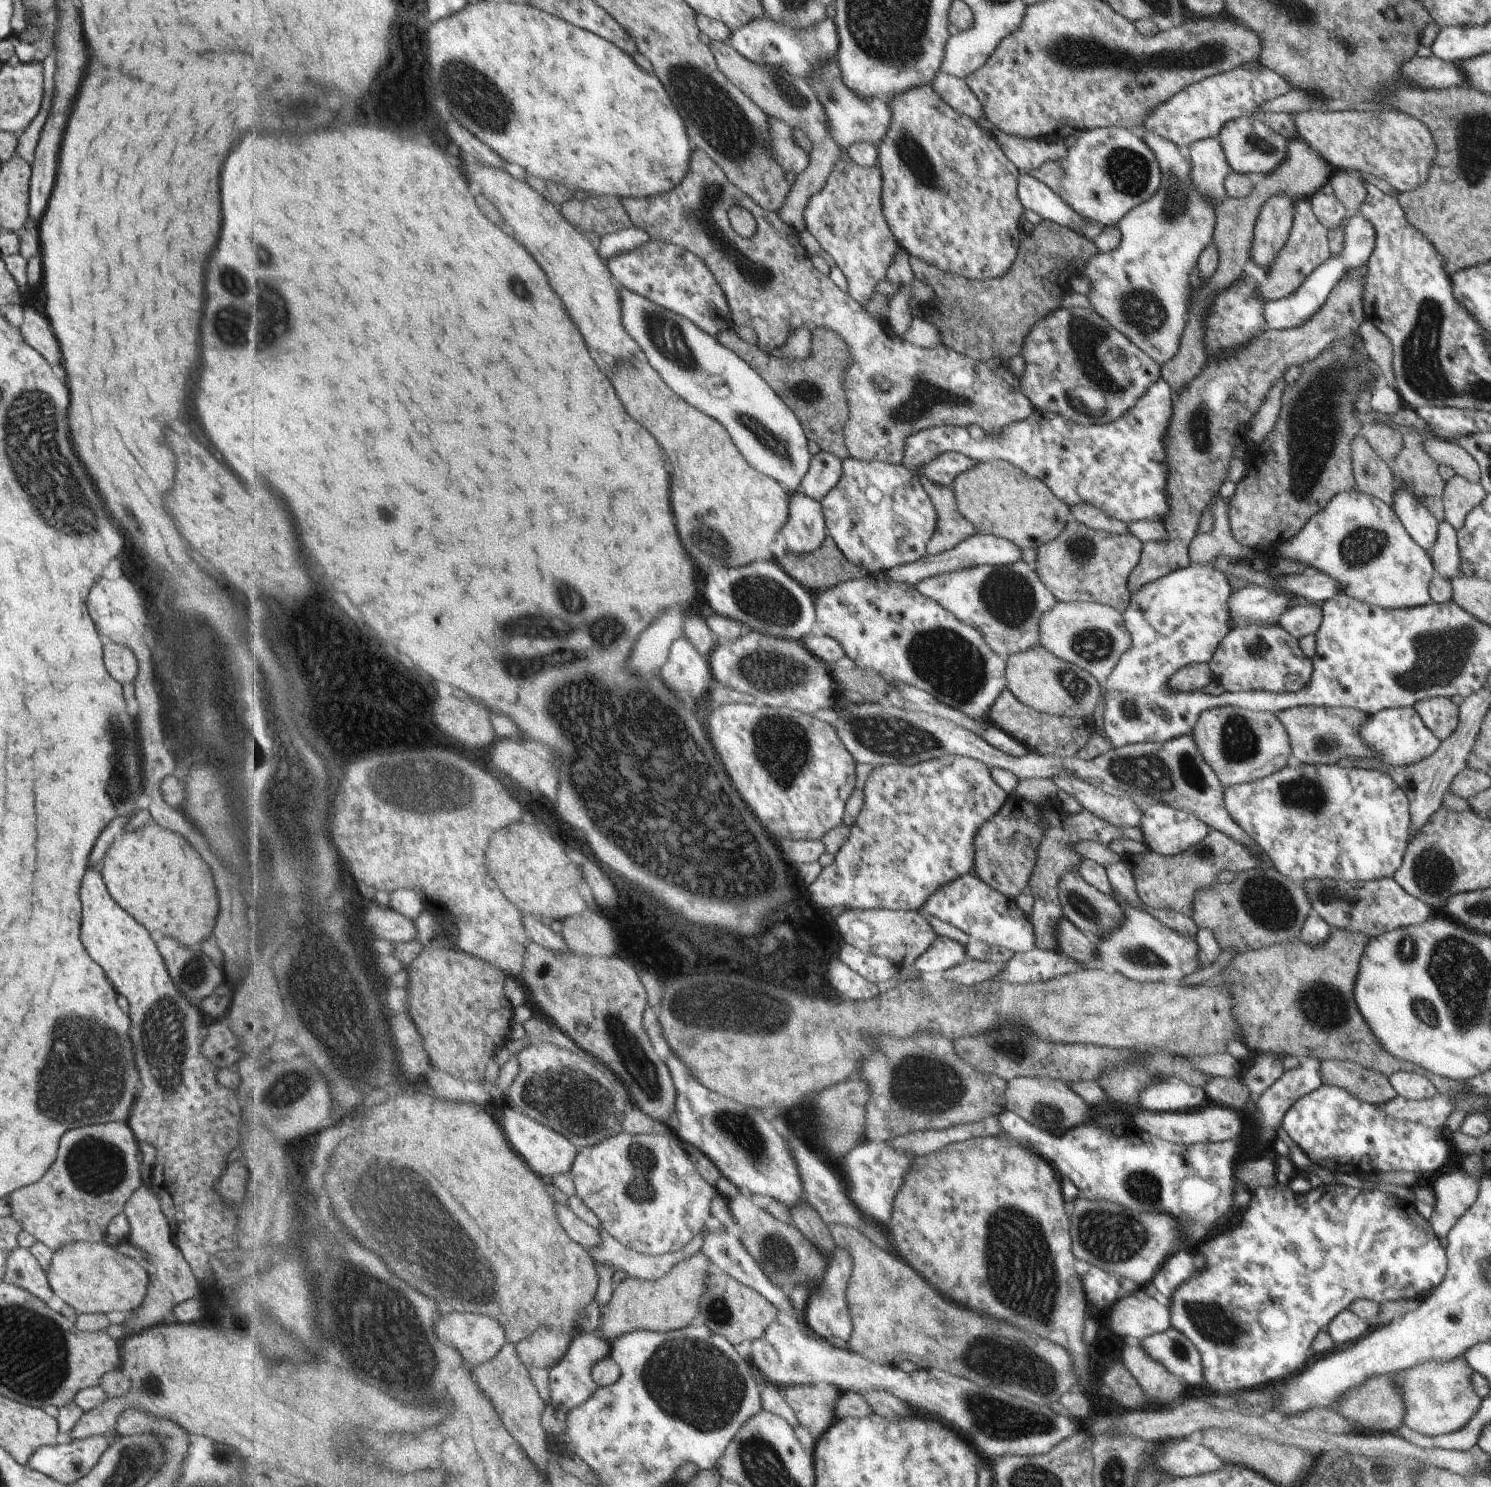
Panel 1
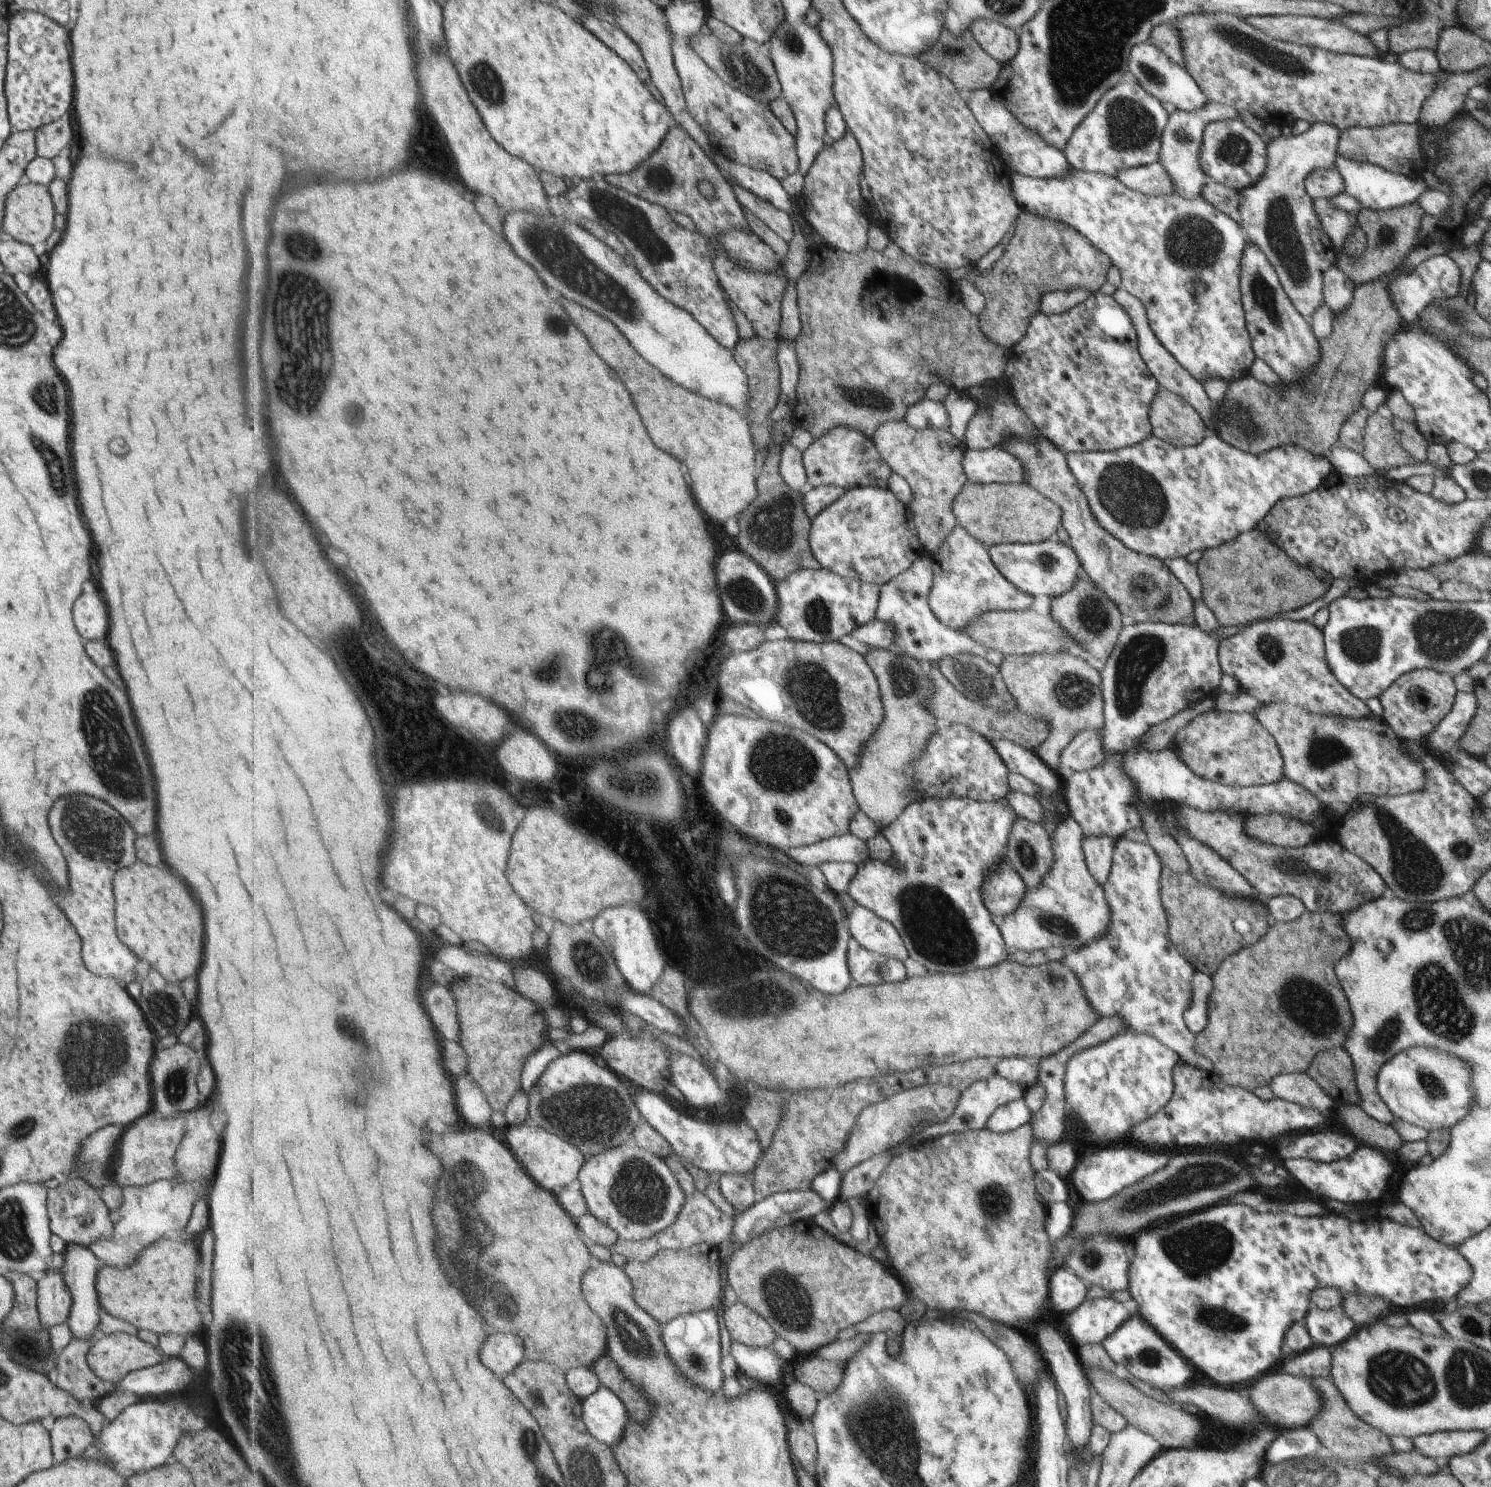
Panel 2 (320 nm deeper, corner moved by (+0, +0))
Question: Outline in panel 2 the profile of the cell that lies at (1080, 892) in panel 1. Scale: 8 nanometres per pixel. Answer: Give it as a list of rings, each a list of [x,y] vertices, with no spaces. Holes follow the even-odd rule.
[[[1017,817],[1016,821],[1012,822],[1004,856],[1013,870],[1016,870],[1023,879],[1027,889],[1038,885],[1040,878],[1052,863],[1052,852],[1046,830],[1041,824]]]

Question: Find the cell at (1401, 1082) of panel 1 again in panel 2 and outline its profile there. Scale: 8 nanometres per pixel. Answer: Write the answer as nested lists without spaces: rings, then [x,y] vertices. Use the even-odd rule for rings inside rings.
[[[1410,1046],[1385,1061],[1376,1074],[1379,1098],[1397,1118],[1428,1132],[1451,1129],[1474,1105],[1472,1068],[1457,1055],[1430,1046]]]

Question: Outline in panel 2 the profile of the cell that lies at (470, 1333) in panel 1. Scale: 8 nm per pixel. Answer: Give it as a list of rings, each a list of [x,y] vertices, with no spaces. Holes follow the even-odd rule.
[[[513,1334],[503,1336],[491,1336],[489,1342],[485,1342],[485,1350],[481,1350],[481,1358],[485,1358],[485,1364],[495,1374],[509,1374],[513,1372],[525,1358],[525,1344],[523,1338]]]

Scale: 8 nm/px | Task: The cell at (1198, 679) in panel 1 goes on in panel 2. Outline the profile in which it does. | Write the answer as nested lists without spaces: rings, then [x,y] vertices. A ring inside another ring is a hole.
[[[1090,729],[1077,734],[1061,752],[1058,766],[1067,766],[1076,773],[1101,765],[1107,760],[1102,752],[1102,734],[1103,731]]]

